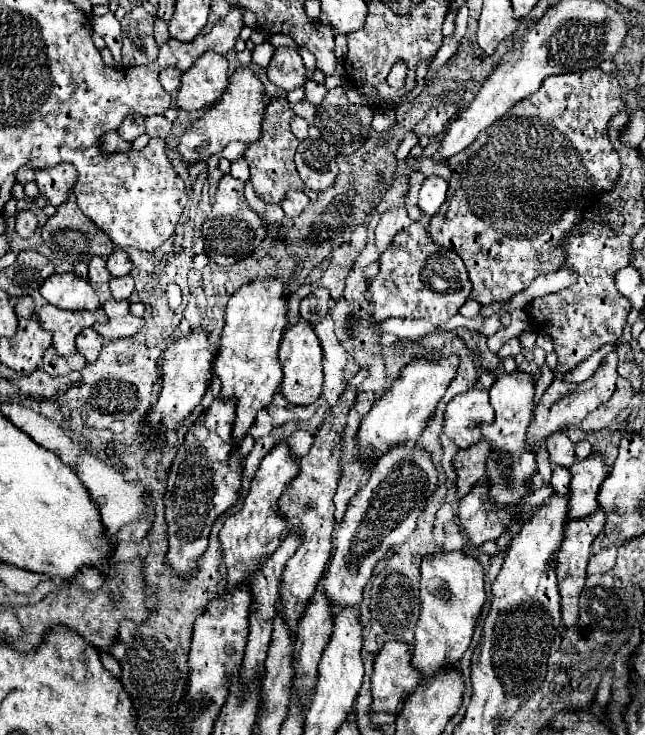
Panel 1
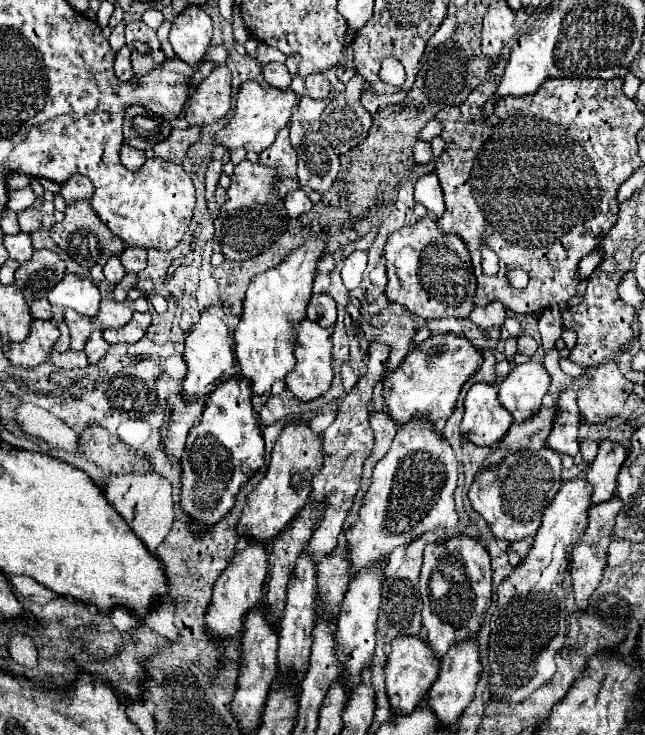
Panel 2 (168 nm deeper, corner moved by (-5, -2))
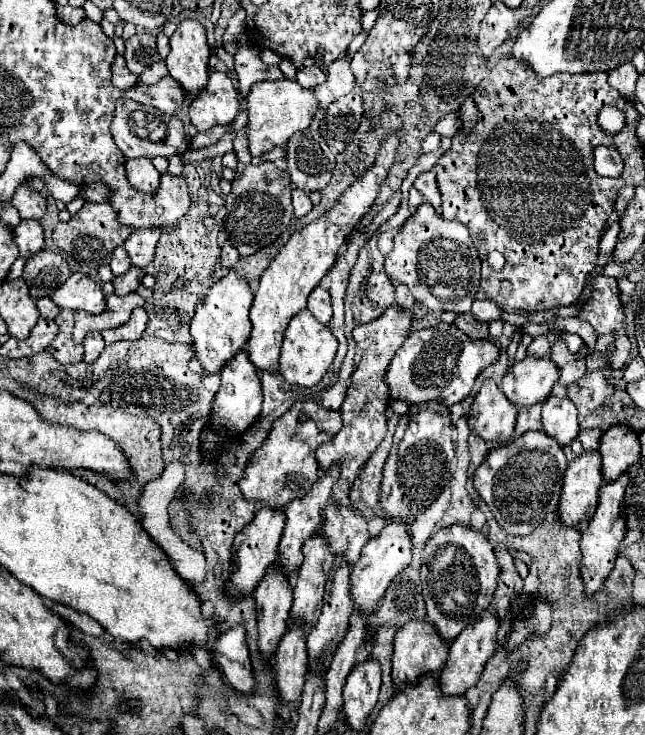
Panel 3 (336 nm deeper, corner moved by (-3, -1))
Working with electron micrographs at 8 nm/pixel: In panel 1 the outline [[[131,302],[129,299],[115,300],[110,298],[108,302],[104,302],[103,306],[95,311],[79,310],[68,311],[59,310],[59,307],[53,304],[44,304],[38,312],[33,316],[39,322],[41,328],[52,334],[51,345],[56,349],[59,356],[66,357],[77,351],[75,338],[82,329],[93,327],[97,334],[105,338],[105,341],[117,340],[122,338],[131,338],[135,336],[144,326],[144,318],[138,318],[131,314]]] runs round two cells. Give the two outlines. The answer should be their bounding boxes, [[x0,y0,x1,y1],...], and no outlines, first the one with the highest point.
[[93,298,144,341],[33,303,107,357]]

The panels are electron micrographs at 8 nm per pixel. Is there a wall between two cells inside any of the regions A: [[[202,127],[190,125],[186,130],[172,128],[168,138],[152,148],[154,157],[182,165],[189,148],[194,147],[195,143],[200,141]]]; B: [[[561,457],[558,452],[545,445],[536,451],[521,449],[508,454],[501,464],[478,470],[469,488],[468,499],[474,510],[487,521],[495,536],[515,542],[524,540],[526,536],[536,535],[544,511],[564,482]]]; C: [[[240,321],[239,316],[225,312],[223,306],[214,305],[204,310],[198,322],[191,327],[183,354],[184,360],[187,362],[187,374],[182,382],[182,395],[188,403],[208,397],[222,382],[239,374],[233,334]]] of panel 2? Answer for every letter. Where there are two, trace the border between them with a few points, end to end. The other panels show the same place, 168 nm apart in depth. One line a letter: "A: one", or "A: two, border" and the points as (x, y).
A: one
B: one
C: one

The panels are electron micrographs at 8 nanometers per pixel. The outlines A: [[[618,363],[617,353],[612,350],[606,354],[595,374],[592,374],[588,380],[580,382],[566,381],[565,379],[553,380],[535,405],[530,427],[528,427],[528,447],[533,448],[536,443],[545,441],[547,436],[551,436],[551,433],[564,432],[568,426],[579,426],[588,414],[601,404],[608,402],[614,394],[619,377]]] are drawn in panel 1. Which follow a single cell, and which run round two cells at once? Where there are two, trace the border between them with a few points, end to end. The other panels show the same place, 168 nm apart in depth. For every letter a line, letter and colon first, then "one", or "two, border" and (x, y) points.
A: one

